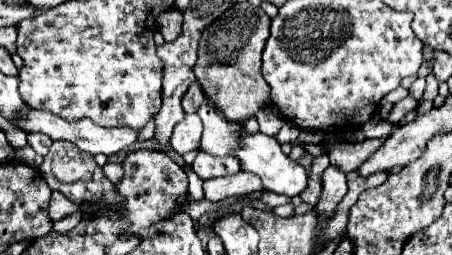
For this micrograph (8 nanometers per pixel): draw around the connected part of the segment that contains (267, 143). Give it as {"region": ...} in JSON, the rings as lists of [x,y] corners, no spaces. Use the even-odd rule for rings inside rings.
{"region":[[[241,127],[239,149],[235,149],[231,155],[239,159],[239,165],[241,165],[243,171],[259,175],[261,181],[263,181],[263,187],[267,191],[281,193],[281,195],[287,195],[287,197],[295,197],[295,195],[301,195],[301,191],[305,191],[305,187],[307,187],[307,171],[305,171],[305,167],[301,167],[291,157],[287,157],[281,151],[275,137],[269,137],[269,135],[263,135],[263,133],[249,135],[245,131],[245,127]]]}

